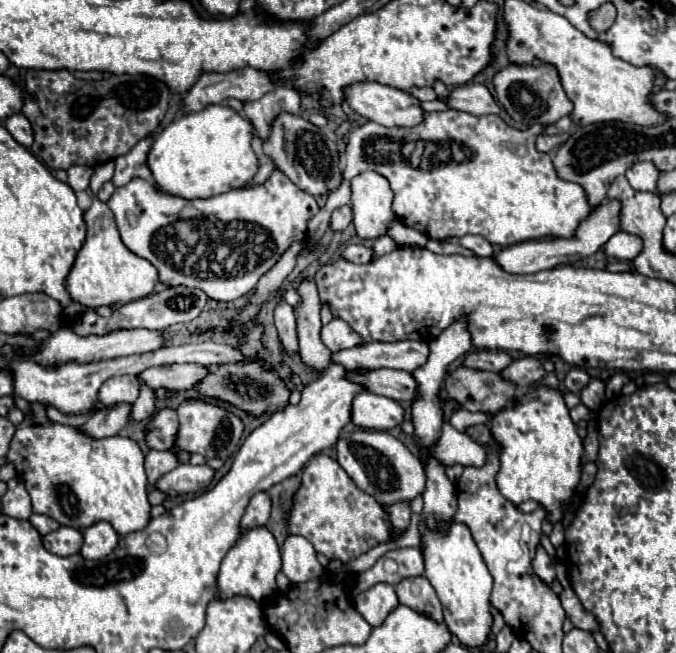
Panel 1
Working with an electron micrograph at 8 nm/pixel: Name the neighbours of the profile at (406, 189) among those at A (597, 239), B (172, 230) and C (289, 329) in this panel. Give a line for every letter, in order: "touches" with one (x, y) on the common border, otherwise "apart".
A: touches (551, 235)
B: touches (308, 224)
C: apart

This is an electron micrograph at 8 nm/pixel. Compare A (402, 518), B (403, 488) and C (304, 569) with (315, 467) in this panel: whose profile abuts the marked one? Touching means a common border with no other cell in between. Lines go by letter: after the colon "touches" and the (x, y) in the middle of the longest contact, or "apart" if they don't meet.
A: touches (390, 521)
B: touches (356, 484)
C: touches (306, 539)

